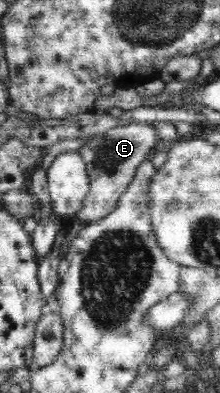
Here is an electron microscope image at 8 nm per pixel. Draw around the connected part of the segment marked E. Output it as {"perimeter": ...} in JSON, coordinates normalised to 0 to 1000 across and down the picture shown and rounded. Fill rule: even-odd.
{"perimeter":[[[600,308],[577,318],[514,321],[514,328],[382,364],[355,382],[355,392],[386,410],[409,463],[405,491],[386,501],[377,527],[341,542],[341,550],[364,557],[368,573],[441,562],[532,527],[550,494],[618,450],[623,425],[650,410],[686,405],[723,354],[695,310]]]}

